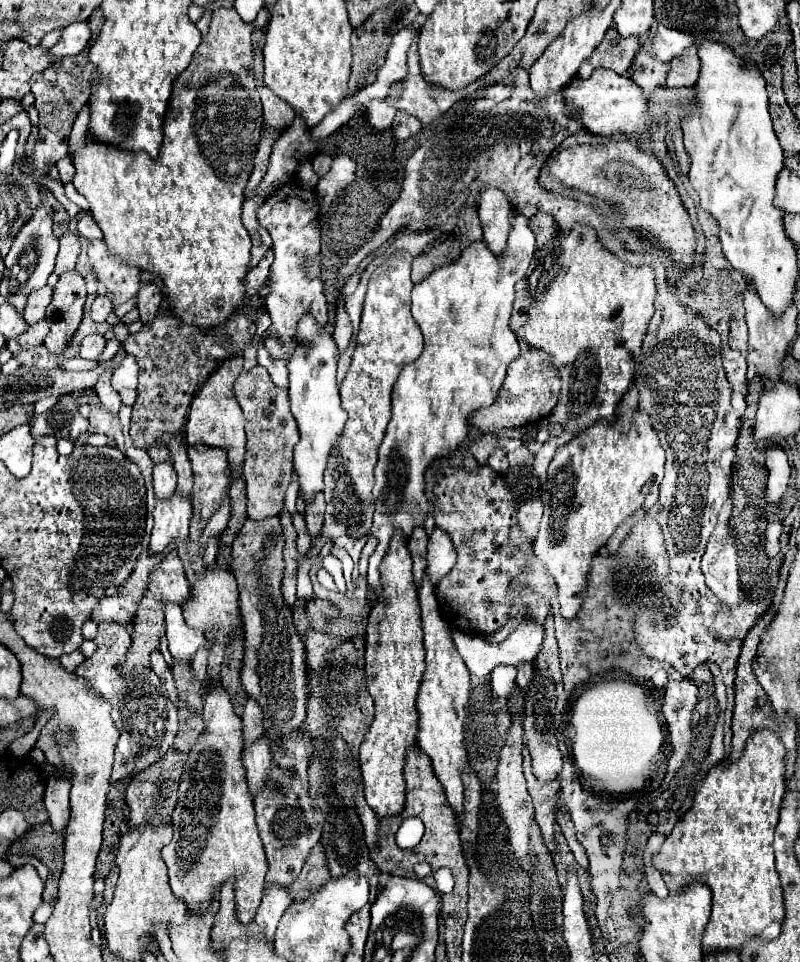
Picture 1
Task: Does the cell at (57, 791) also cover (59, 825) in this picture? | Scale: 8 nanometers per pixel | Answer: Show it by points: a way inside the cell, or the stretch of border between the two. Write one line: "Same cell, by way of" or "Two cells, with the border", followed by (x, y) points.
Same cell, by way of (58, 808)

